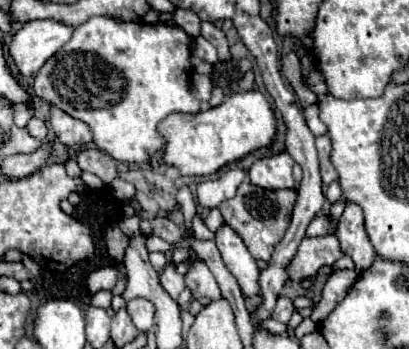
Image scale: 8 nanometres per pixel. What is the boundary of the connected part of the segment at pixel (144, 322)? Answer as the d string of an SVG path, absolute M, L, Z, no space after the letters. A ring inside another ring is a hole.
M132 299L132 301L128 301L126 307L128 307L128 313L130 313L134 325L140 331L154 329L154 313L156 313L156 309L152 309L152 301L148 301L148 299Z

